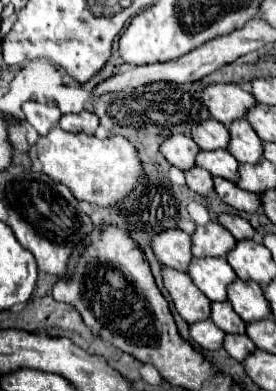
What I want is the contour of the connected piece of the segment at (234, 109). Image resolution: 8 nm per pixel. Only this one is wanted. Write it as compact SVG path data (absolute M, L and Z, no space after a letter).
M211 84L203 90L203 102L211 116L225 126L245 118L247 112L257 106L255 96L237 84Z

